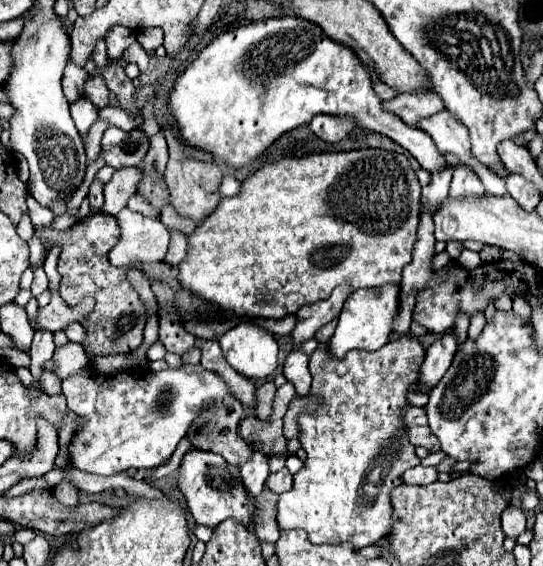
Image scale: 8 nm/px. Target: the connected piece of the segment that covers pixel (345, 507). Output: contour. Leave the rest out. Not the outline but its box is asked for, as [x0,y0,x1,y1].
[277,336,425,550]

